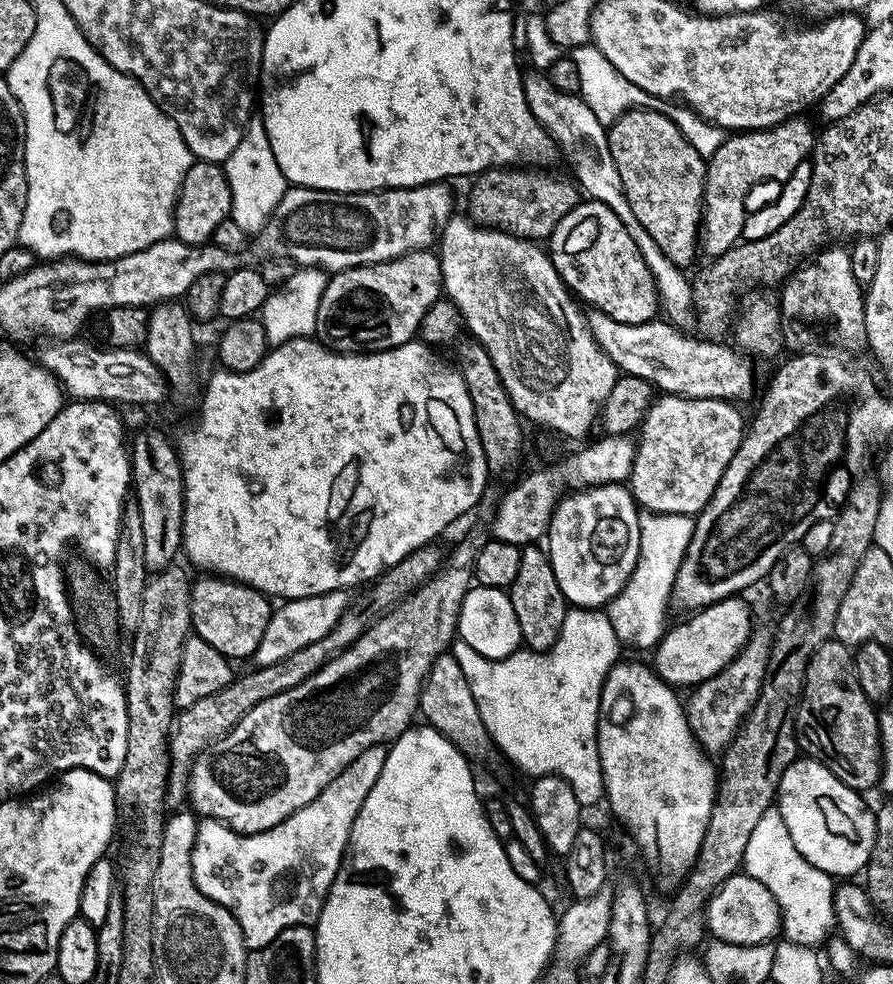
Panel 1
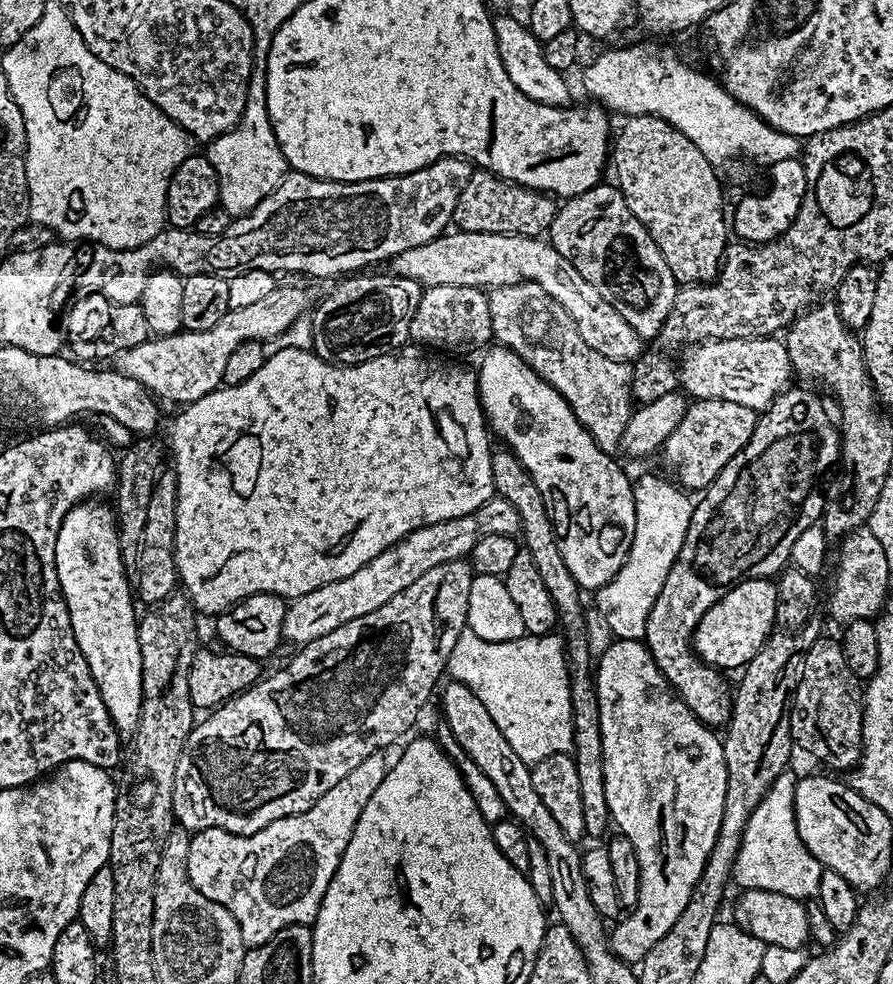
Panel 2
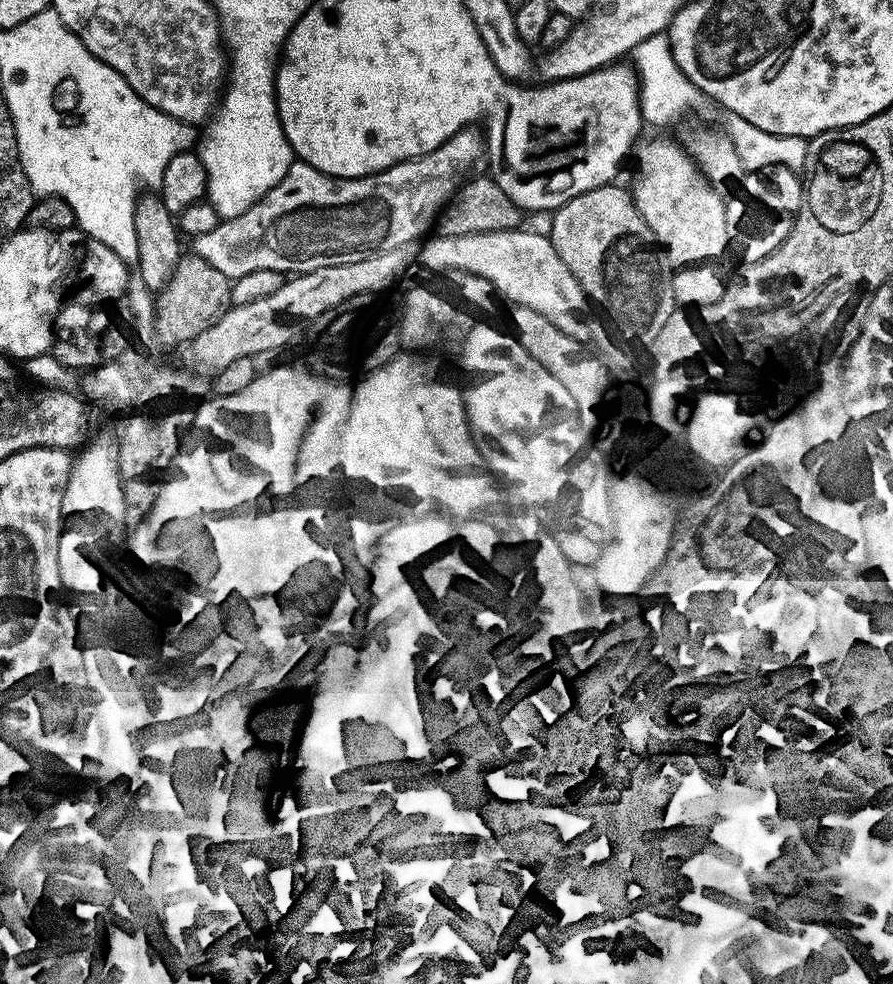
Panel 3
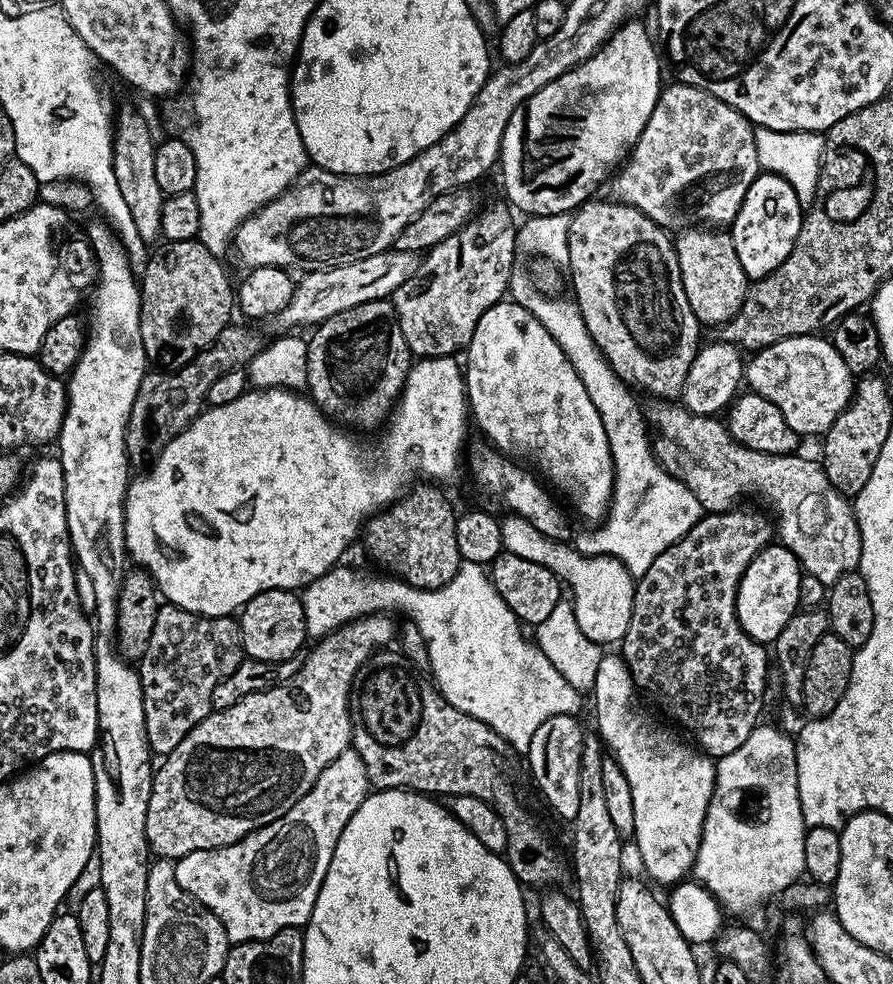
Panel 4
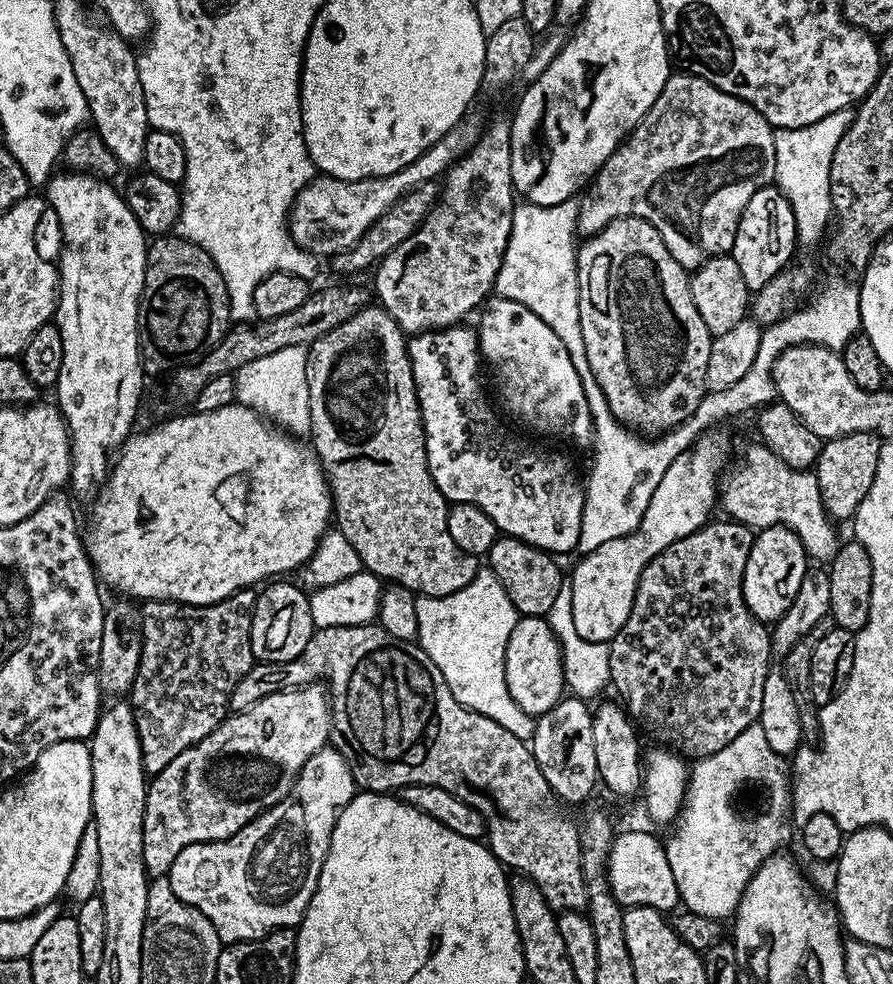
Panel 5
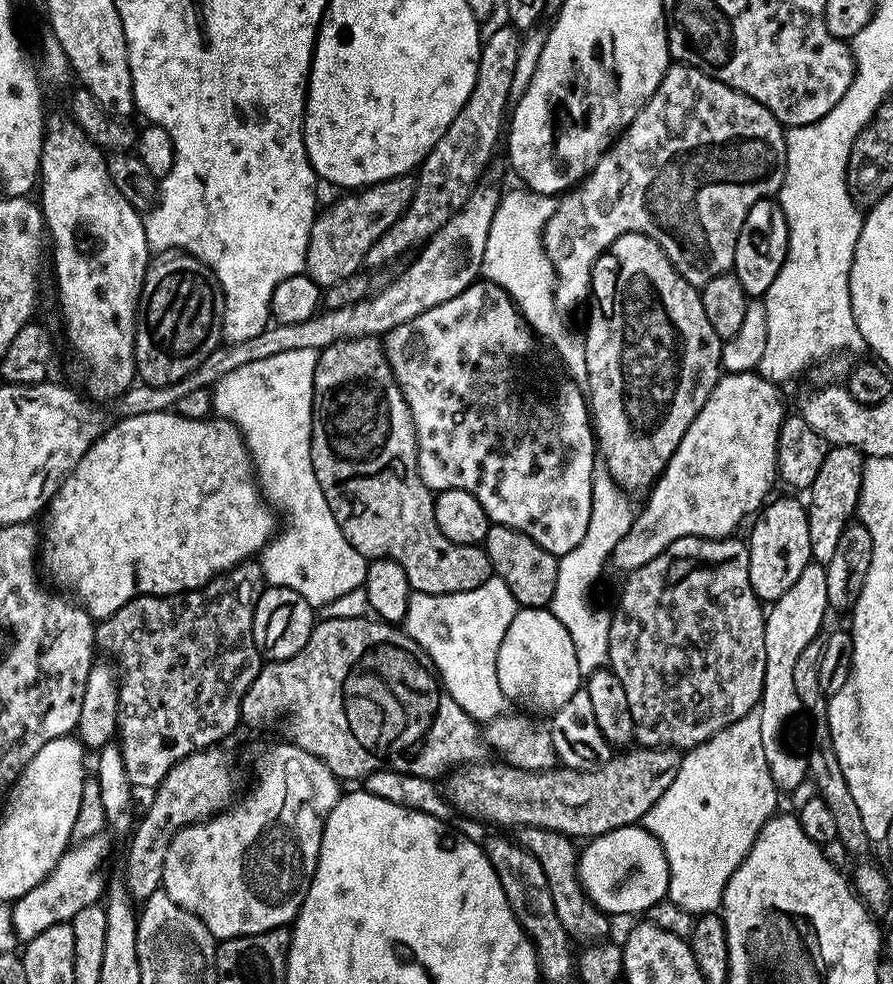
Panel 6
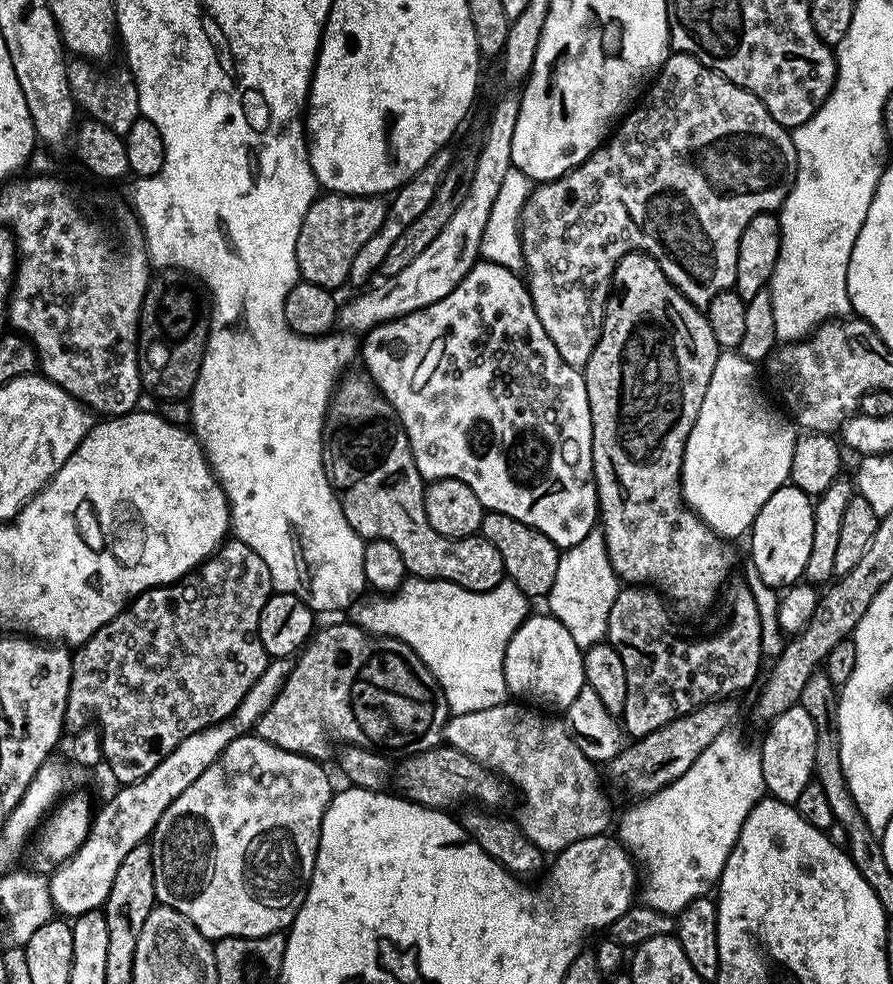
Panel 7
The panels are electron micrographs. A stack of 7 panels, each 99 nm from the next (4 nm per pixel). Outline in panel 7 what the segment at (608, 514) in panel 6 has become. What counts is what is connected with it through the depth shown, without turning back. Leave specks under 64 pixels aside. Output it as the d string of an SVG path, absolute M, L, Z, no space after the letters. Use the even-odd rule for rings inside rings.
M593 530L578 542L578 546L561 551L558 574L554 574L554 586L546 597L546 608L554 619L566 626L577 646L586 649L607 637L610 606L614 606L614 598L621 587L606 554L603 531Z

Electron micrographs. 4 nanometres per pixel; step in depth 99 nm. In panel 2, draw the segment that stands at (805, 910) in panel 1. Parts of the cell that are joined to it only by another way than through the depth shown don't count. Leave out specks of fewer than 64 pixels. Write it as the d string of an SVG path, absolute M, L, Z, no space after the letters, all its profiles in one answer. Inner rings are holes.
M785 770L770 786L768 793L758 802L758 806L746 822L746 830L742 834L742 842L738 856L732 867L732 880L740 883L741 889L761 888L778 894L786 894L790 898L804 902L815 897L820 885L822 865L806 850L802 838L798 834L796 815L794 814L794 790L797 777L791 776L791 771Z

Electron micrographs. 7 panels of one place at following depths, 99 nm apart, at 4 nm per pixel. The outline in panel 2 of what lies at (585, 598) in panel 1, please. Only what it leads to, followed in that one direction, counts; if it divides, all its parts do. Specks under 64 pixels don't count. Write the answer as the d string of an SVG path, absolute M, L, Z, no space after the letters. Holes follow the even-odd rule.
M503 346L489 347L484 354L478 371L478 395L487 427L505 440L501 441L508 451L518 457L524 469L534 478L534 486L538 486L542 502L546 502L546 510L552 514L562 562L566 562L566 570L570 570L574 582L584 590L606 586L606 582L610 582L626 562L634 538L633 481L630 476L628 480L627 474L612 461L613 457L603 452L588 430L580 425L568 400L544 381L523 358Z

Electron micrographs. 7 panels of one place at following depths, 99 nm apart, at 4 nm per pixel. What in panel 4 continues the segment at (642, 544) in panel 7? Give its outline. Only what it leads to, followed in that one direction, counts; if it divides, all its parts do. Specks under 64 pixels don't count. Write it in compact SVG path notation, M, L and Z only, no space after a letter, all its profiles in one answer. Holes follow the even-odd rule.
M603 206L596 208L593 212L581 211L576 220L572 223L572 236L570 244L570 262L572 263L572 281L576 287L576 297L578 298L578 310L582 314L584 329L588 335L588 341L592 343L592 351L602 361L608 373L613 376L623 388L628 389L633 396L666 406L685 406L688 400L688 383L690 374L694 374L694 366L698 362L701 350L706 343L706 329L701 324L700 319L694 314L690 306L690 298L686 294L686 286L682 278L680 269L680 256L672 249L672 244L667 240L665 229L659 228L654 222L650 222L640 212L632 208L620 208L613 206Z

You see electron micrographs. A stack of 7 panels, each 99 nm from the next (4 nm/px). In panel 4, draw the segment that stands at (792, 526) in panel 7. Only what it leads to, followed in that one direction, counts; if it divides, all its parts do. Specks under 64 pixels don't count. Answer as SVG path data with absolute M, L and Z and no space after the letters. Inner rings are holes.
M771 542L750 558L740 579L740 615L746 627L761 638L776 638L797 619L806 569L802 558L783 542Z

